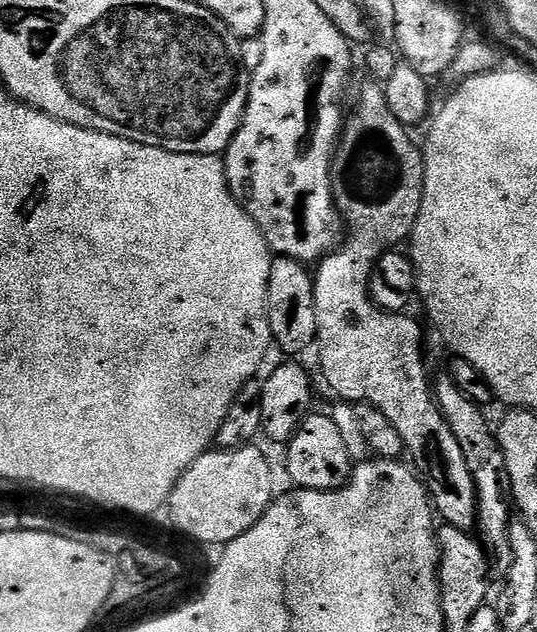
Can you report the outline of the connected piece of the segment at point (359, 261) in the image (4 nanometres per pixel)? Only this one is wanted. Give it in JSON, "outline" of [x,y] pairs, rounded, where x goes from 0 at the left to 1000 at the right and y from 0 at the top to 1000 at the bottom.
{"outline":[[[702,131],[685,133],[674,138],[665,168],[659,172],[655,168],[628,236],[620,241],[620,320],[628,323],[646,367],[628,392],[613,405],[598,408],[590,429],[587,426],[585,486],[587,505],[592,506],[587,557],[598,563],[598,590],[607,606],[629,622],[628,628],[637,636],[691,639],[726,665],[743,685],[752,715],[764,723],[760,728],[778,747],[793,748],[788,759],[812,816],[827,829],[873,840],[890,829],[886,767],[853,696],[814,646],[803,600],[791,593],[784,514],[752,494],[719,494],[689,470],[695,421],[719,397],[745,389],[739,386],[767,370],[773,347],[780,347],[780,328],[788,321],[791,245],[786,231],[762,218],[764,206],[747,198],[736,182],[728,182],[715,139]]]}

